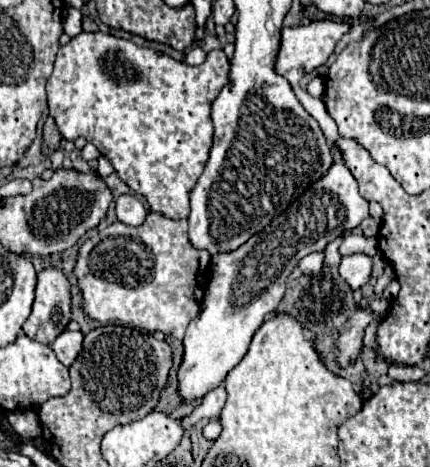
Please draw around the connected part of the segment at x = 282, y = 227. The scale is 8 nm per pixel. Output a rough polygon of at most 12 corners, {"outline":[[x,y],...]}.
{"outline":[[335,161],[263,233],[211,259],[179,395],[225,381],[287,277],[369,217]]}

